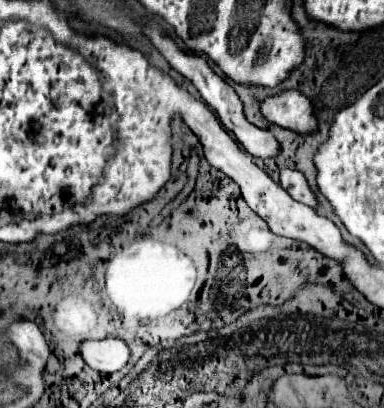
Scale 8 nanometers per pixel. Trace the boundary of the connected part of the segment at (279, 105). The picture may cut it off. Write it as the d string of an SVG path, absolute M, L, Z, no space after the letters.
M281 92L263 100L261 108L267 120L283 128L291 128L295 132L311 132L311 128L315 128L315 120L311 120L311 102L301 92Z

